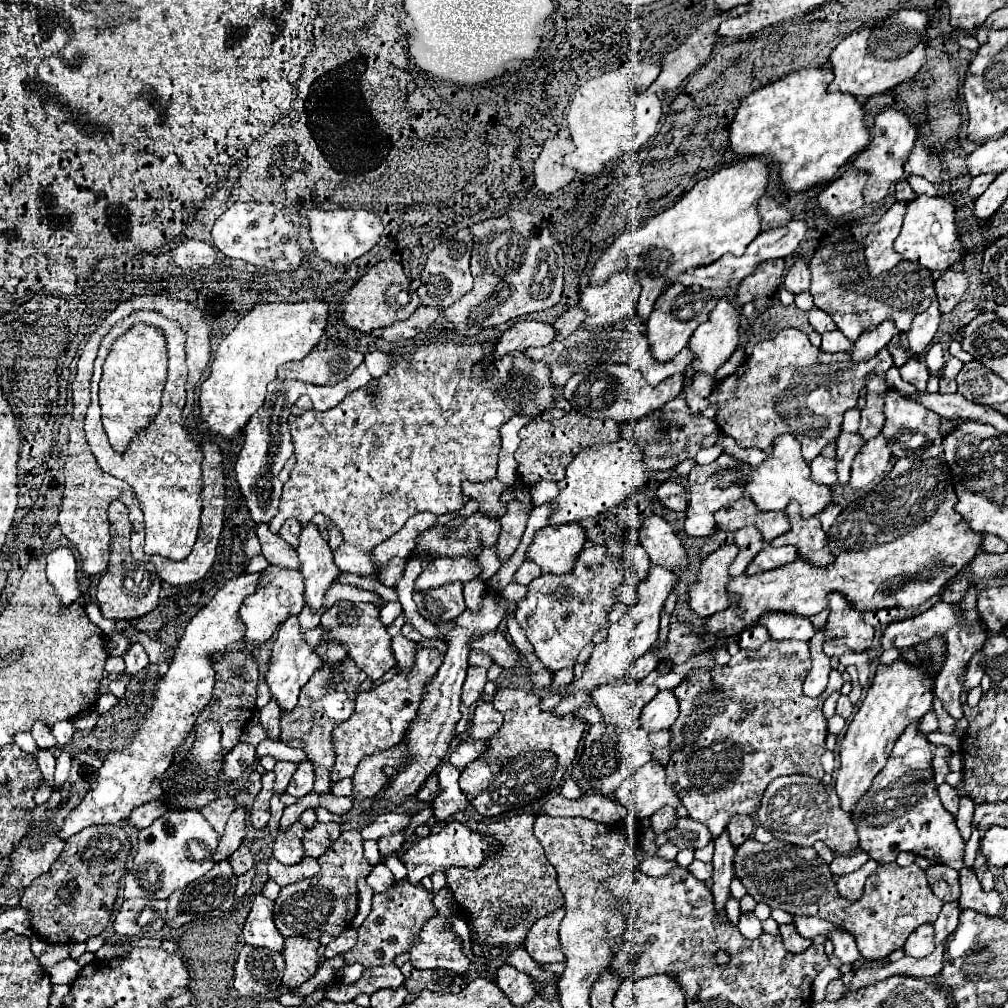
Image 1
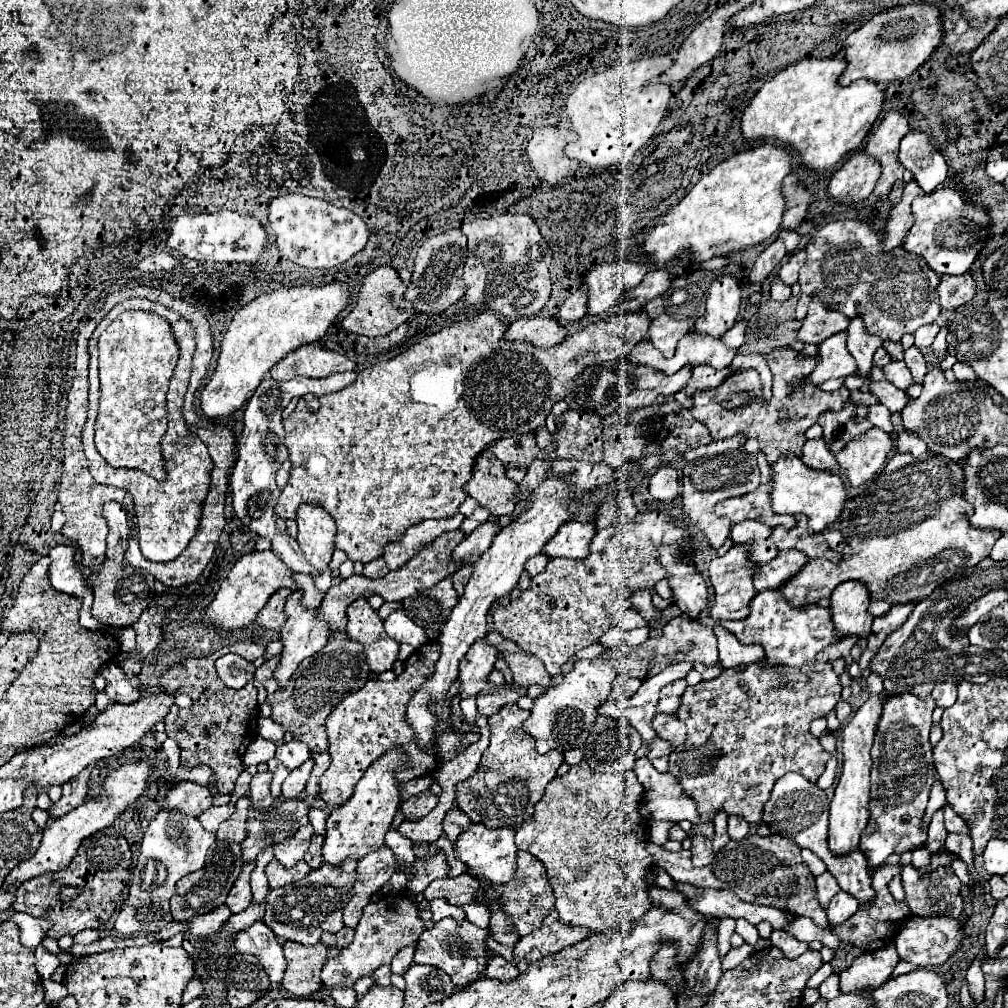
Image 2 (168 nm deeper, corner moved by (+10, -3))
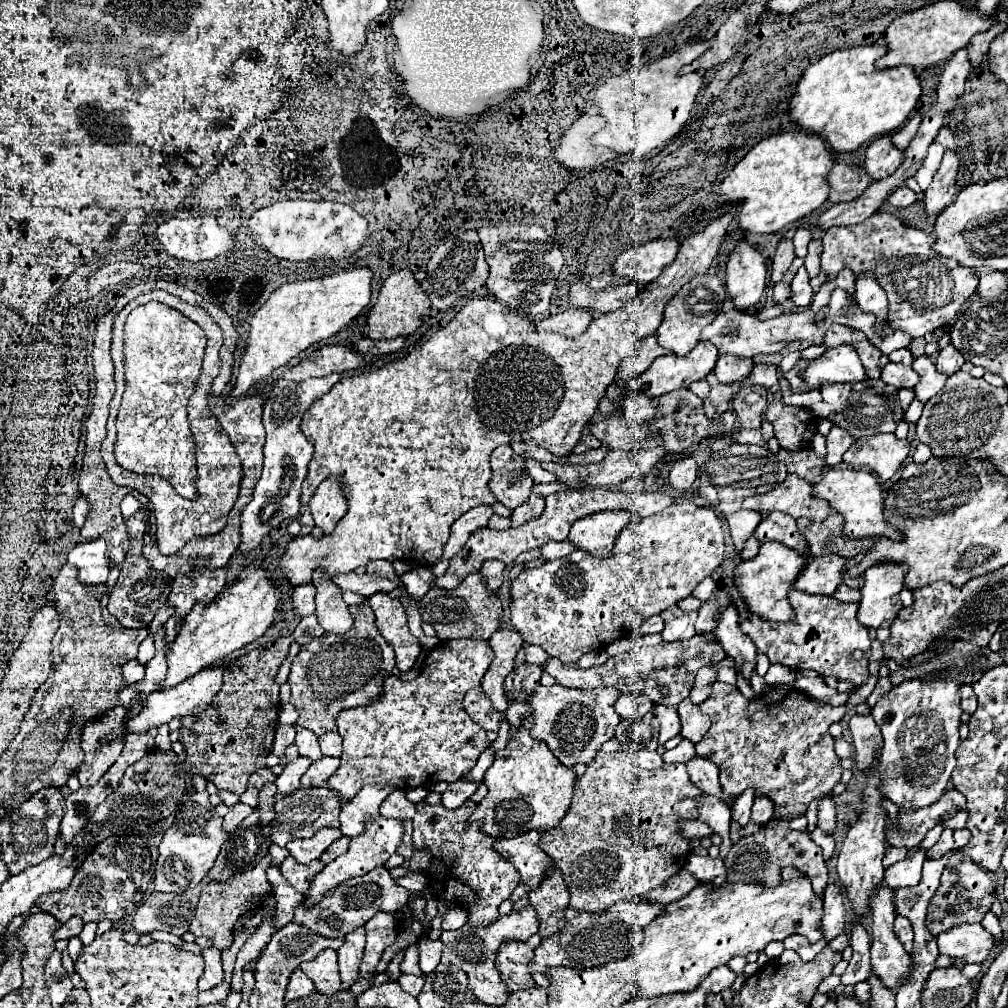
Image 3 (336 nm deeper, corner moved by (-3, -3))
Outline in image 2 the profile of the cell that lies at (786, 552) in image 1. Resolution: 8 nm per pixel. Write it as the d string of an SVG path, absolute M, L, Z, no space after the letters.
M779 550L777 558L755 568L755 578L753 578L755 590L763 592L781 586L781 582L791 578L791 574L799 572L799 568L807 564L807 560L809 558L799 550Z

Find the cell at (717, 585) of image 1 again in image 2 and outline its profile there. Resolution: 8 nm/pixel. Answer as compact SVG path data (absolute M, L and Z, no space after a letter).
M735 544L729 548L725 556L717 556L711 560L711 584L715 590L715 602L709 608L709 616L715 620L741 620L749 614L749 602L755 596L753 588L753 572L755 564L747 558L747 544Z

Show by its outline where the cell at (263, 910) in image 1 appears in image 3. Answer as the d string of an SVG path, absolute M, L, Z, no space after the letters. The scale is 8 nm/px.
M294 970L294 974L290 976L290 982L288 982L288 988L286 988L286 1002L306 998L314 992L316 992L316 988L314 988L312 980L306 978L300 970Z

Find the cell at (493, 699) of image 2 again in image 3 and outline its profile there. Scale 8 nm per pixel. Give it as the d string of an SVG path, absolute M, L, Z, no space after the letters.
M520 664L518 668L514 668L506 682L504 682L504 692L506 696L510 696L512 692L516 692L518 688L524 690L526 694L532 694L536 690L536 686L540 684L540 676L542 676L542 668L536 666L536 664Z

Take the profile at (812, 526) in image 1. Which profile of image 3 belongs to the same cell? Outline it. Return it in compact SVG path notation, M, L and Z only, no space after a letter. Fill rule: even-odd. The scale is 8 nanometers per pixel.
M832 512L824 522L812 522L808 518L798 520L800 532L808 540L808 548L812 556L838 554L842 558L854 558L864 548L870 550L876 538L844 538L844 516ZM856 546L856 554L850 554L850 548Z

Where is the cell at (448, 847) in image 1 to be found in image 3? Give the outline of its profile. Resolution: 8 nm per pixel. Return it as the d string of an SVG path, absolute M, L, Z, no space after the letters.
M530 830L516 838L498 838L494 848L508 858L516 870L522 876L522 882L528 884L532 890L540 886L540 882L548 876L548 872L554 868L552 858L548 858L540 850L540 830Z

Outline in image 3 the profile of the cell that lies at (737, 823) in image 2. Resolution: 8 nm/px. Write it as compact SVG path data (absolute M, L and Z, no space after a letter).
M756 798L754 806L752 806L752 822L764 824L772 818L774 810L772 810L772 802L768 802L768 798Z

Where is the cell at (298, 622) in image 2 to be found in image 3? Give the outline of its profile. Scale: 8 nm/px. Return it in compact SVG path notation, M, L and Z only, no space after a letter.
M316 570L312 582L316 586L316 616L320 626L334 634L348 632L354 624L354 618L348 612L348 604L342 600L342 588L322 570Z

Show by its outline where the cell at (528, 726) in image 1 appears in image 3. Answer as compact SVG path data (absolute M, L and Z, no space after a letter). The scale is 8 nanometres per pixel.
M526 718L522 726L512 728L508 746L496 752L494 764L484 774L488 794L478 804L470 822L484 820L482 832L492 838L514 838L530 830L554 828L568 812L576 774L572 768L560 764L546 744L530 738L530 728L532 718Z

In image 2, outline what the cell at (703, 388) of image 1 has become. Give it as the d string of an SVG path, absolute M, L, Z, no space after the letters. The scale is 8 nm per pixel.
M695 366L693 368L693 376L685 386L685 394L693 396L697 390L707 390L707 388L719 386L729 374L731 374L731 368L715 370L711 366Z

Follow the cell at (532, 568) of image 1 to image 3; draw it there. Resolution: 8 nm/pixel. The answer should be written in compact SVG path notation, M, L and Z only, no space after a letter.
M562 540L562 542L546 542L542 546L542 556L546 560L556 560L556 558L562 558L562 556L570 554L572 550L574 550L574 546L568 540Z

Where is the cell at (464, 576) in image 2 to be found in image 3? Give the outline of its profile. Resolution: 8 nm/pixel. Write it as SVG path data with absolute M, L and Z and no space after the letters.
M488 560L488 562L482 564L480 572L484 574L484 578L486 578L490 590L496 592L496 590L502 586L502 574L504 574L504 568L506 568L506 564L500 562L500 560Z

